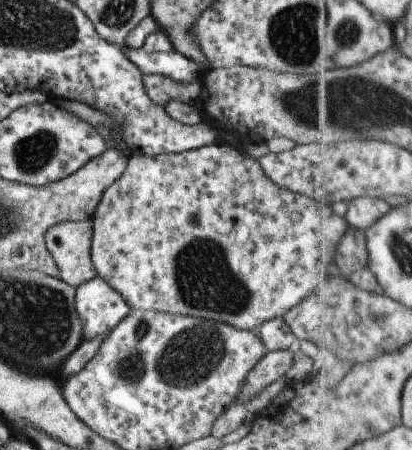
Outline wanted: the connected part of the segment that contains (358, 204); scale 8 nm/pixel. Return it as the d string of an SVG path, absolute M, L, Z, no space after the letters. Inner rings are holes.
M363 197L349 202L343 207L344 215L350 226L368 231L394 208L385 199Z

